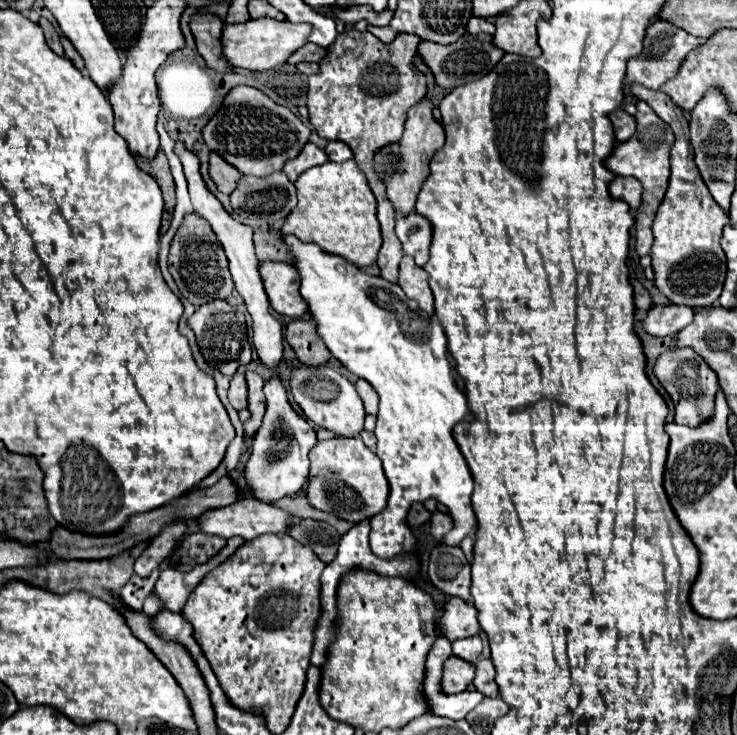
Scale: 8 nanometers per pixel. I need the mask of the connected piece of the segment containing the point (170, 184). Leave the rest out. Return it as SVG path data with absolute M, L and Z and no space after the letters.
M159 150L157 158L151 160L151 176L157 180L161 192L163 192L163 200L165 200L165 212L171 220L171 214L173 214L173 208L175 208L175 182L173 182L173 176L169 172L169 164L167 164L167 158L165 154Z

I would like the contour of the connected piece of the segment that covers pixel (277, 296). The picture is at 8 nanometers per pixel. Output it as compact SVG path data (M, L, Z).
M261 262L259 274L275 312L299 318L307 306L299 294L297 270L287 262Z

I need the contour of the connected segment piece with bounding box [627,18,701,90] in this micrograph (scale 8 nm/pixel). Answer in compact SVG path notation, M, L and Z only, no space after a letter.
M659 18L647 28L647 36L645 36L643 44L645 44L643 54L635 60L629 60L629 64L627 64L627 82L641 84L651 90L659 90L665 82L673 80L673 76L677 76L677 72L681 70L681 64L685 62L685 56L693 48L699 48L701 40L697 40L697 36L685 32L683 28L675 26L673 22Z

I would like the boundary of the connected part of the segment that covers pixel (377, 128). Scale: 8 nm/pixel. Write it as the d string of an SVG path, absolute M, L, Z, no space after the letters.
M355 28L337 36L335 44L327 48L325 58L319 62L319 72L309 76L307 108L309 120L317 134L327 140L345 142L355 156L357 166L367 176L369 186L377 198L377 218L381 224L383 246L379 250L377 266L381 276L389 282L397 282L399 262L403 258L401 242L395 236L395 210L385 196L385 184L375 188L373 174L373 152L381 146L395 142L403 134L407 110L425 96L427 78L415 70L417 46L421 38L413 34L397 34L391 44L383 44L371 32L359 32Z

